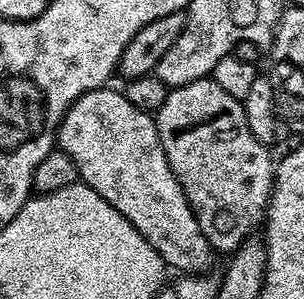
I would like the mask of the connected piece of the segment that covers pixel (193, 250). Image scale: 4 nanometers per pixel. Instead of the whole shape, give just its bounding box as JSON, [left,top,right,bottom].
[56,86,215,275]

